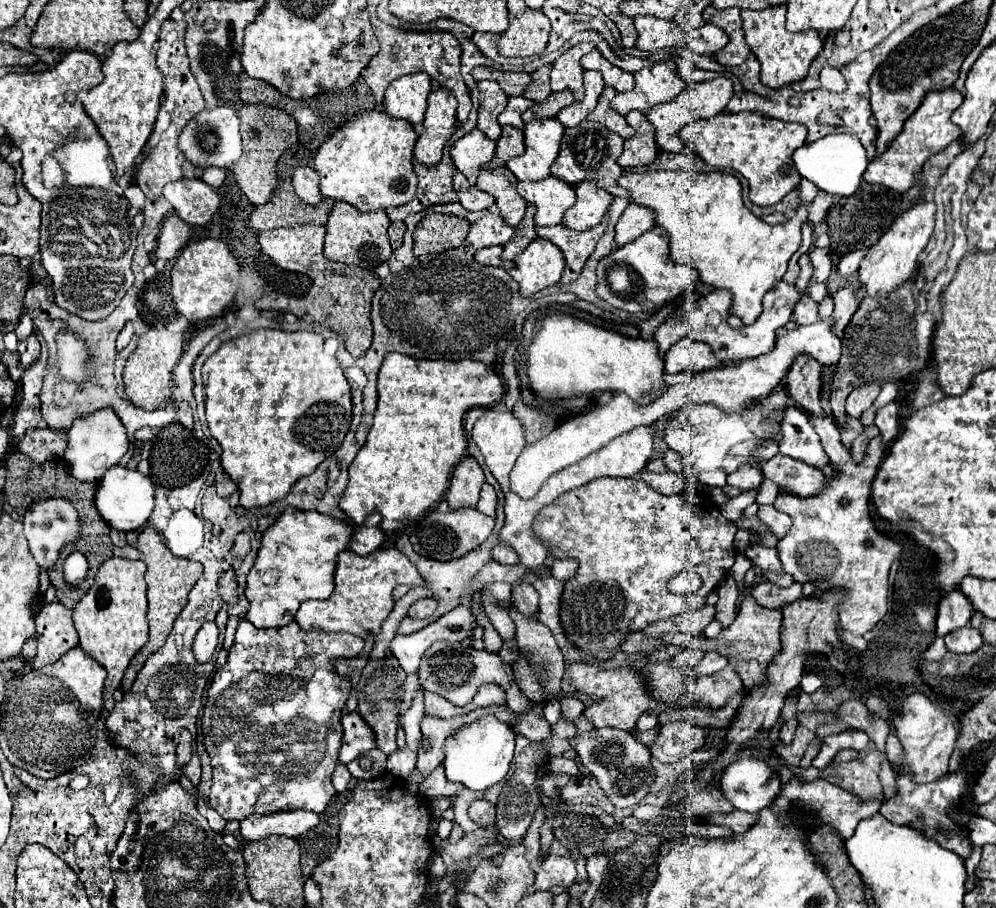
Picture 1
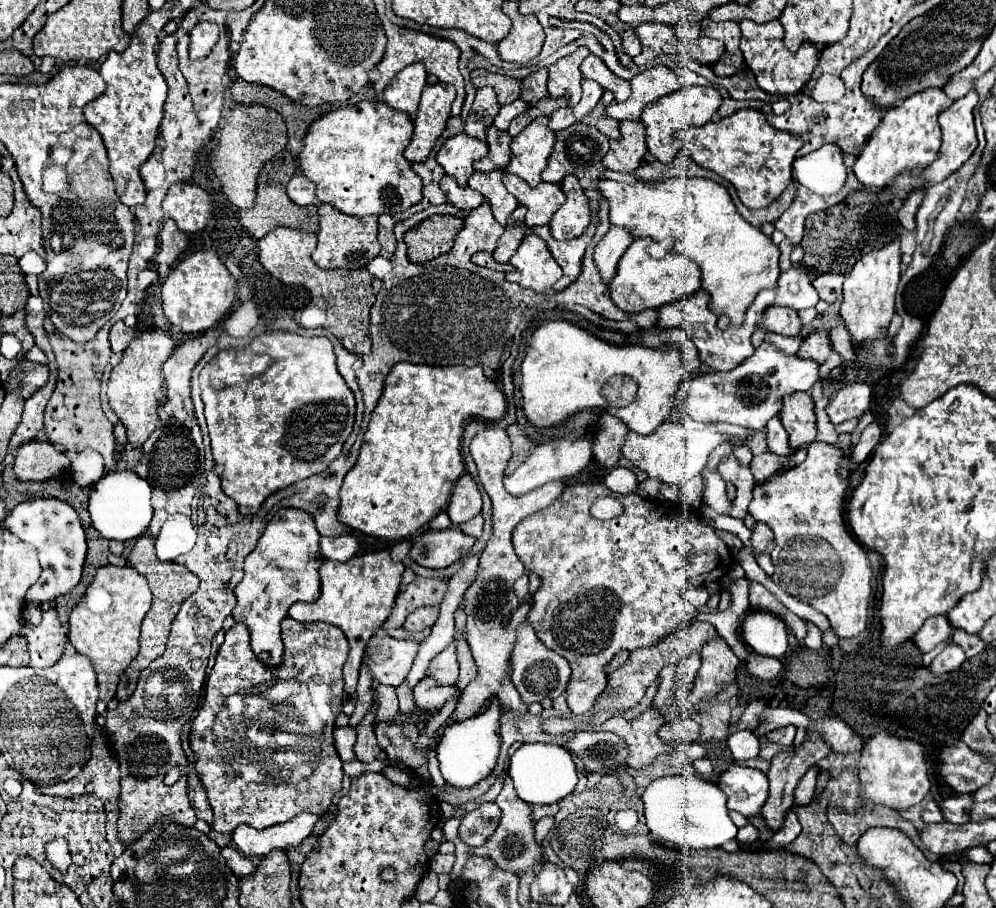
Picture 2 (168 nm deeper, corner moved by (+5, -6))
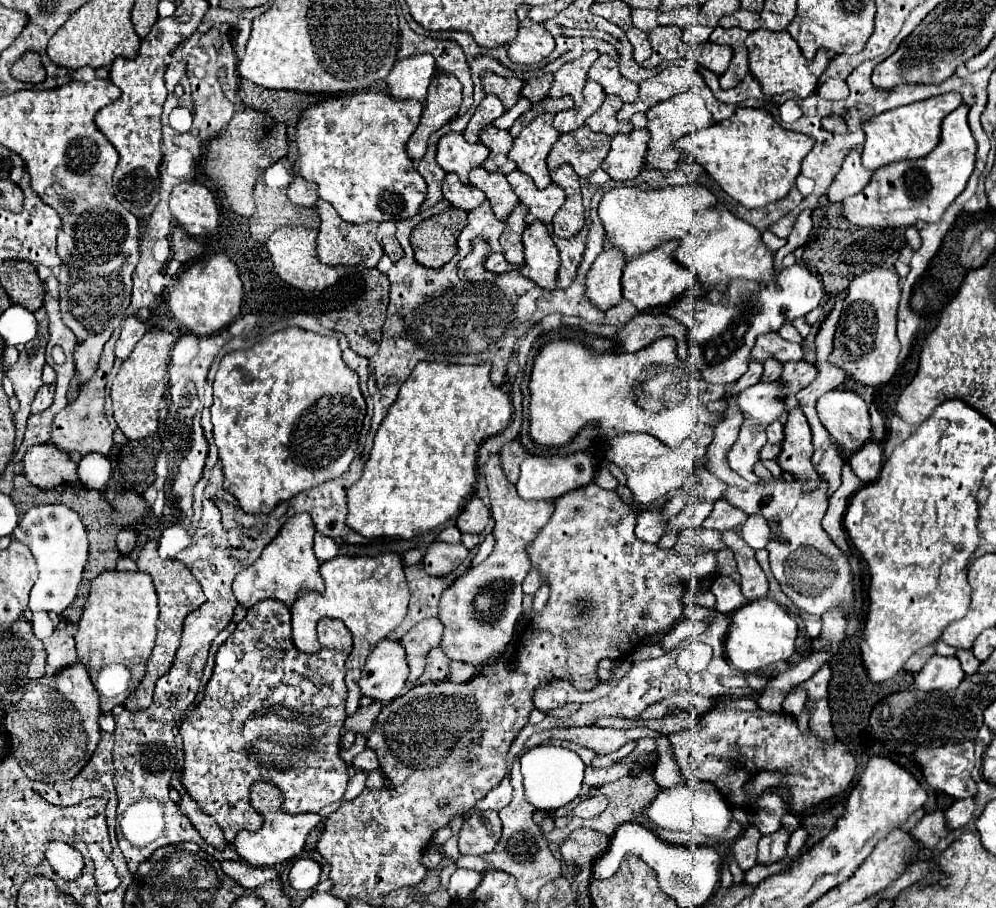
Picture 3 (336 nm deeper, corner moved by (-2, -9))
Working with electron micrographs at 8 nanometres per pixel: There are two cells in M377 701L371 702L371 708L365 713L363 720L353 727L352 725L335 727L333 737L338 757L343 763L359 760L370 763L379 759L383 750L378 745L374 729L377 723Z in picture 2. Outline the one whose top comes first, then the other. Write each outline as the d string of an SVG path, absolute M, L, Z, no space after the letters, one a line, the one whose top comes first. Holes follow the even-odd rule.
M377 701L371 702L371 708L365 713L363 720L355 726L357 734L357 742L354 745L355 759L360 762L370 763L376 759L379 759L383 750L378 745L378 740L374 729L377 723Z
M352 725L344 726L343 728L335 727L333 737L340 760L343 763L355 760L354 745L357 742L355 727Z

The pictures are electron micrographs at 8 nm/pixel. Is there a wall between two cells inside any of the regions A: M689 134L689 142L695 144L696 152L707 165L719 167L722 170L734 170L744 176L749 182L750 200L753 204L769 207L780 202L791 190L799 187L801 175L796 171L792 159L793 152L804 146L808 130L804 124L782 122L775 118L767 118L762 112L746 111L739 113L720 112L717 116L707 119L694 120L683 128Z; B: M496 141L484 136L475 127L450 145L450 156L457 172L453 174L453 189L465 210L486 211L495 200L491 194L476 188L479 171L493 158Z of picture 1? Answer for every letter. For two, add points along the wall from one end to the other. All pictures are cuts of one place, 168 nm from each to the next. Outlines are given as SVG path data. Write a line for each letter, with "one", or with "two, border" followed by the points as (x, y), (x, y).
A: one
B: two, border (457, 171), (469, 183), (475, 186)

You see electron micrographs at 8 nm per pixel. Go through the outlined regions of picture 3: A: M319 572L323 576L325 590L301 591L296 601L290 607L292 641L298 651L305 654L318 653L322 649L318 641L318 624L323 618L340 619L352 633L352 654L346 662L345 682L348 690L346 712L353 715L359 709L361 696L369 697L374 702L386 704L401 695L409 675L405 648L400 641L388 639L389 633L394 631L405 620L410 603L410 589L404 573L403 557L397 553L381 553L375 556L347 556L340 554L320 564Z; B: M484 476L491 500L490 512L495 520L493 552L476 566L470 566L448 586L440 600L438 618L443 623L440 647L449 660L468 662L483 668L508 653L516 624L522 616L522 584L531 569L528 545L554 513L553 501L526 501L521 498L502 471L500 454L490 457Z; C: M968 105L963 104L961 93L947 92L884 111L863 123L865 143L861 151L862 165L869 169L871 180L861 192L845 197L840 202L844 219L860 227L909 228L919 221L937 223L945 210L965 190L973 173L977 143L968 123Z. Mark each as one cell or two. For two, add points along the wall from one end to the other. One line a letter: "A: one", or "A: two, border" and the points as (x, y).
A: two, border (387, 638), (383, 638), (364, 660), (356, 681), (358, 689), (362, 694)
B: one
C: two, border (962, 104), (941, 122), (939, 140), (930, 152), (918, 159), (882, 164), (872, 172)

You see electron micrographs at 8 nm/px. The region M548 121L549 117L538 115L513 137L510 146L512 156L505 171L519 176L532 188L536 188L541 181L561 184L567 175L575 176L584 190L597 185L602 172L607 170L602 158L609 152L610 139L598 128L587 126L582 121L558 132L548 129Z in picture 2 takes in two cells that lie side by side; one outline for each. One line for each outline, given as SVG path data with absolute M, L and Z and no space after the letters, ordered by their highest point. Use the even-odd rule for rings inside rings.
M538 115L513 137L512 153L505 171L519 176L532 188L542 181L541 174L555 146L555 132L548 129L549 117Z
M582 121L555 132L555 136L552 155L548 158L546 169L541 174L542 181L561 184L564 177L573 175L578 179L578 183L584 190L597 185L597 182L600 182L602 172L607 170L602 164L602 158L609 152L610 139L602 134L598 128L587 126Z

